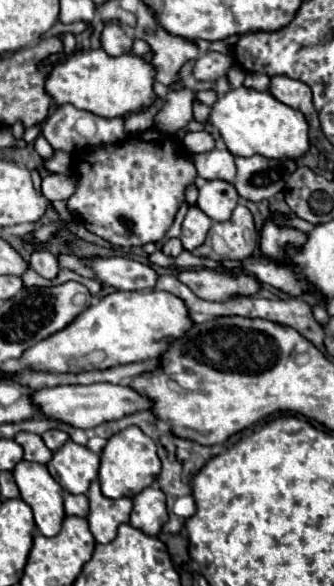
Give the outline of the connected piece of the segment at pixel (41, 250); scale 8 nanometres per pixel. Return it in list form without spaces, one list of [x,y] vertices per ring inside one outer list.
[[[39,245],[33,251],[29,263],[31,263],[31,269],[35,269],[41,277],[47,277],[47,279],[53,279],[57,275],[57,271],[59,271],[55,255],[51,251],[47,251],[43,245]]]

